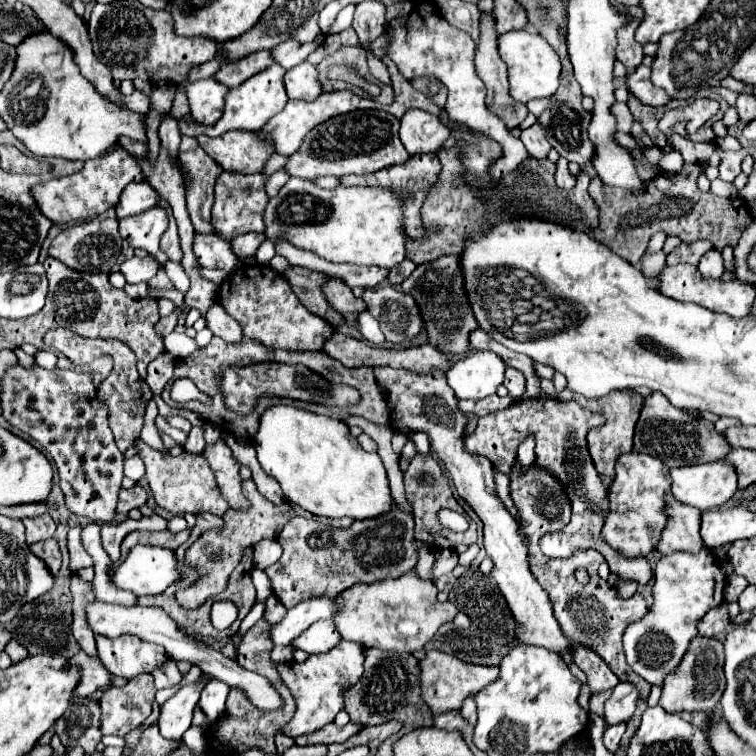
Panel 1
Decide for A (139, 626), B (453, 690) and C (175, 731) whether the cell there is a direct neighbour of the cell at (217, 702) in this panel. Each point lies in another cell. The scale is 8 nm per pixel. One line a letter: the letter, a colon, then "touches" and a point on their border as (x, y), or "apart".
A: touches (222, 681)
B: apart
C: touches (201, 691)

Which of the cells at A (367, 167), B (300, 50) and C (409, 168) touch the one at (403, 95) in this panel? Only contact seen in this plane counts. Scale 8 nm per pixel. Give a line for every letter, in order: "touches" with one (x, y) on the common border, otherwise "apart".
A: touches (391, 113)
B: apart
C: apart

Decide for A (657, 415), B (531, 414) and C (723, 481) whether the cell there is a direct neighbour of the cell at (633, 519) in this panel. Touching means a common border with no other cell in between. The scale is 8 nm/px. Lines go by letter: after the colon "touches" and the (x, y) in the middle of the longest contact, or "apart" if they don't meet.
A: touches (653, 456)
B: touches (607, 541)
C: touches (670, 480)

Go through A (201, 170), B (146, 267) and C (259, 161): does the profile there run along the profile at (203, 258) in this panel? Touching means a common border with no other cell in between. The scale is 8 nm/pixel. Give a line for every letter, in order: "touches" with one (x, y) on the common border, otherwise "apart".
A: touches (204, 233)
B: apart
C: apart

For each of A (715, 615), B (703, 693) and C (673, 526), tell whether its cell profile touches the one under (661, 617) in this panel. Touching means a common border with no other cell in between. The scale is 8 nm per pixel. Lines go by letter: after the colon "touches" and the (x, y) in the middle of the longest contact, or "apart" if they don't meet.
A: touches (705, 615)
B: touches (680, 662)
C: touches (681, 551)

